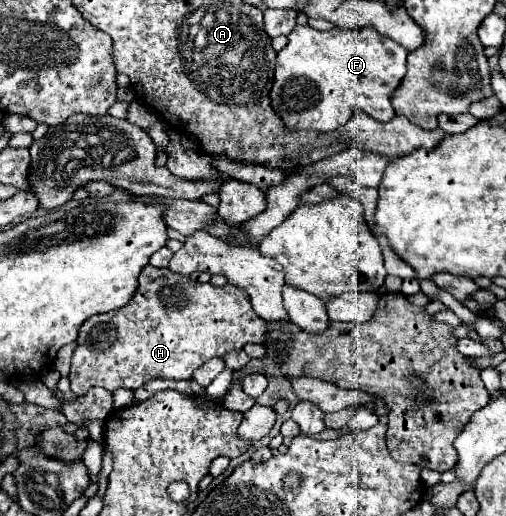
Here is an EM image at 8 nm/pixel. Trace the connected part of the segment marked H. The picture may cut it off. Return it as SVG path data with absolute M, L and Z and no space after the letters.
M145 266L139 276L135 298L121 310L91 316L77 336L77 348L71 360L71 392L75 396L87 394L89 388L101 386L115 392L117 388L137 390L153 378L189 380L193 370L213 356L225 356L231 350L241 350L245 344L263 344L267 336L267 322L261 320L249 302L249 294L239 286L211 286L193 282L189 276L175 274L169 268Z

